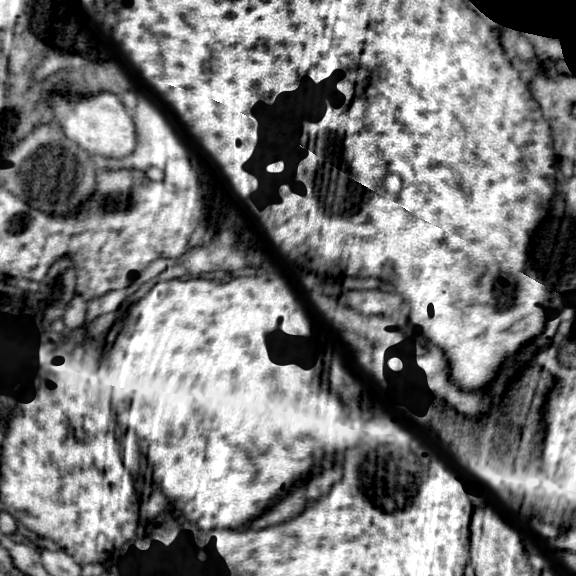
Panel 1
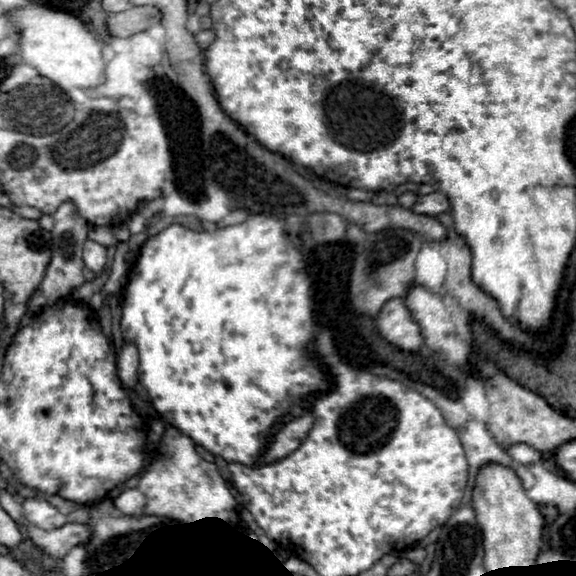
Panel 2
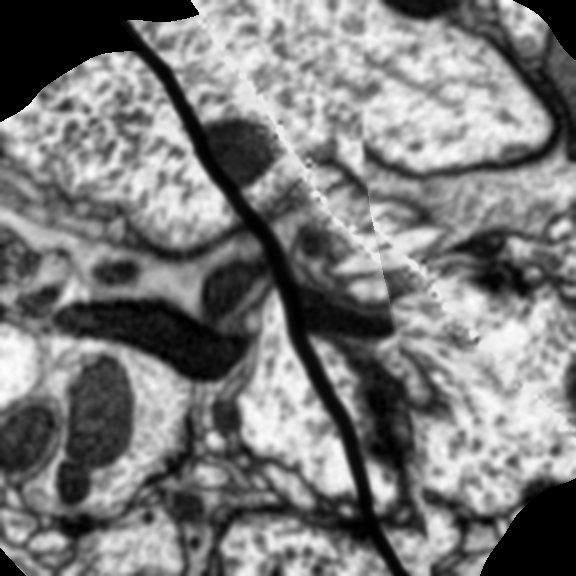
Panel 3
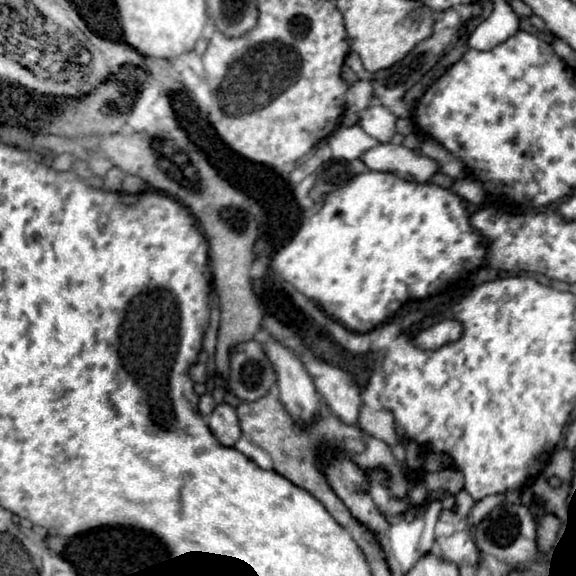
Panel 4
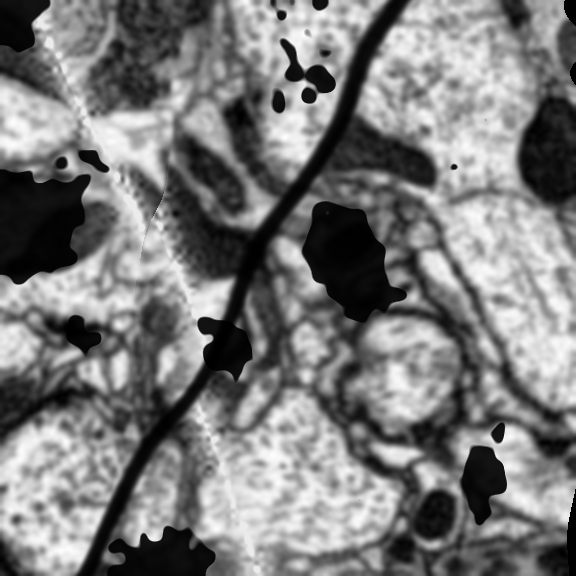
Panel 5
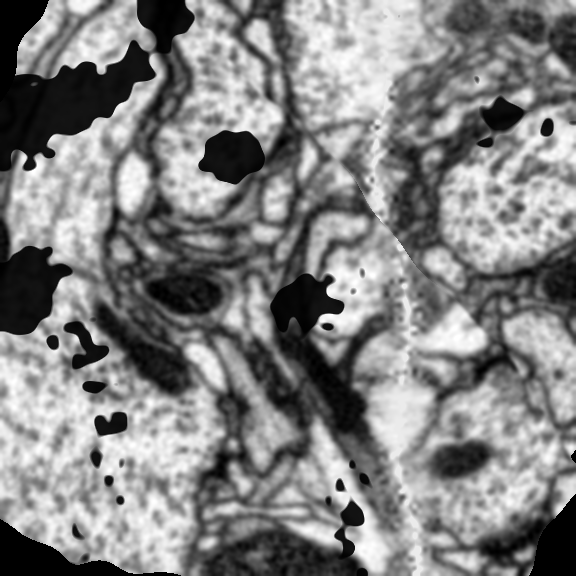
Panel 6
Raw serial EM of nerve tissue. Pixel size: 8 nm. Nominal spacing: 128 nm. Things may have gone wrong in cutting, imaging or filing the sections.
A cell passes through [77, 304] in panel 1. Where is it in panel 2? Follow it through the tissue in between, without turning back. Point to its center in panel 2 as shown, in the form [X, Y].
[95, 254]

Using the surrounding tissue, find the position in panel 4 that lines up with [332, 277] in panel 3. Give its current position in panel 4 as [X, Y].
[298, 373]

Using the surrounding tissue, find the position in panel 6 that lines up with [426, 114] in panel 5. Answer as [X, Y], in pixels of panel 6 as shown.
[73, 347]

